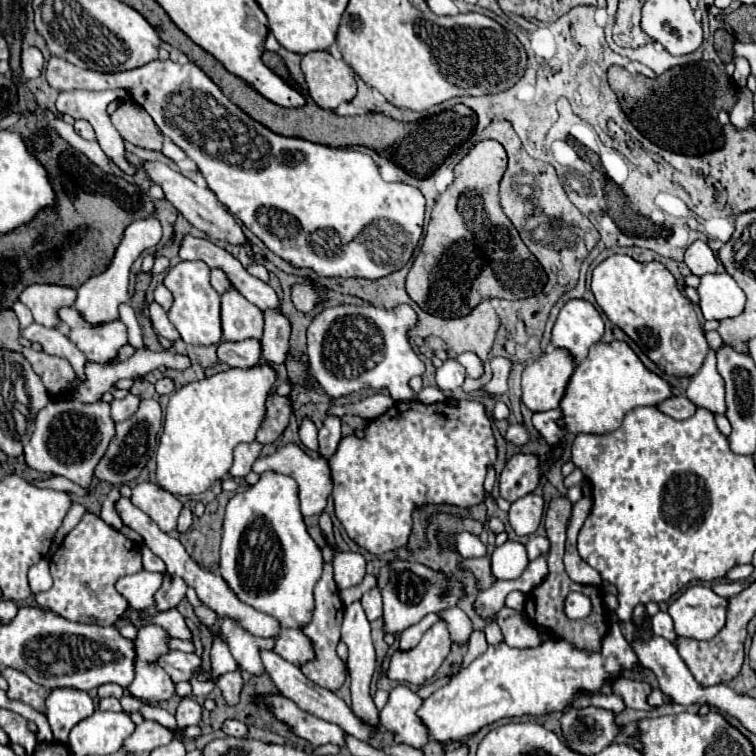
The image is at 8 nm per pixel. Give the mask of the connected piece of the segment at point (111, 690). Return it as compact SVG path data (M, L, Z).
M106 683L106 685L98 687L98 697L116 697L116 699L120 699L122 693L124 693L124 689L120 685L114 685L114 683Z

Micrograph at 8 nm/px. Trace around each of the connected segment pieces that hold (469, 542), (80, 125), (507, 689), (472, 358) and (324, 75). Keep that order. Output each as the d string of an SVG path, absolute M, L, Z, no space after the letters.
M460 533L454 539L454 547L462 557L486 557L486 547L478 537L470 533Z
M76 121L76 123L74 123L74 131L76 131L80 137L88 139L88 141L94 141L94 139L96 139L94 129L90 127L90 123L88 123L88 121Z
M618 625L610 627L600 651L594 653L576 649L562 639L548 639L530 649L512 649L506 643L498 643L490 645L484 655L458 671L448 685L432 693L416 715L426 725L432 741L460 741L500 719L544 717L546 713L562 711L580 695L600 693L602 687L620 677L622 671L642 673L644 667L636 653L628 649Z
M460 353L460 355L456 357L456 361L466 369L466 375L468 375L468 377L476 379L476 377L482 375L482 361L478 359L476 353Z
M328 51L306 53L302 59L302 73L308 83L310 97L320 109L334 111L340 103L352 101L356 95L354 71Z

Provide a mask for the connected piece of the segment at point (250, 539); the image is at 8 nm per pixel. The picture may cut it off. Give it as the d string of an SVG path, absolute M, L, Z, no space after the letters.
M264 471L256 485L246 493L236 493L226 507L224 529L222 529L222 549L220 549L220 575L226 579L230 589L254 609L272 615L282 627L302 627L310 621L312 613L312 587L322 575L322 551L308 535L300 505L298 487L292 477Z

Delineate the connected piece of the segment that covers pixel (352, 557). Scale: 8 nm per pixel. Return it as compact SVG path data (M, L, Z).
M340 551L334 555L334 579L340 589L360 583L364 573L366 573L366 561L360 553Z

